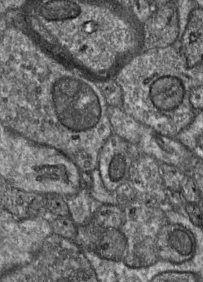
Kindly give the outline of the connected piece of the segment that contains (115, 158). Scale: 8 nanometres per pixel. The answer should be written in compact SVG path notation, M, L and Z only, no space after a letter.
M112 132L98 156L98 170L108 191L114 192L121 184L128 182L132 163L128 142Z

